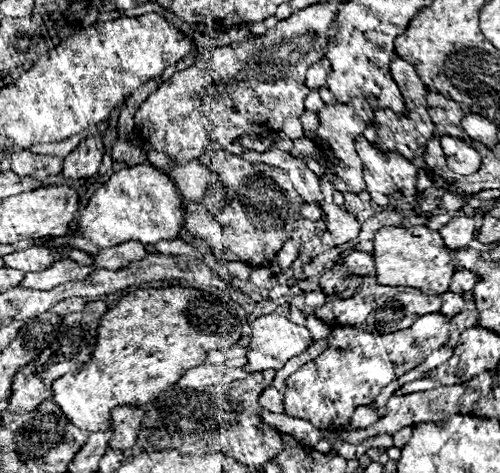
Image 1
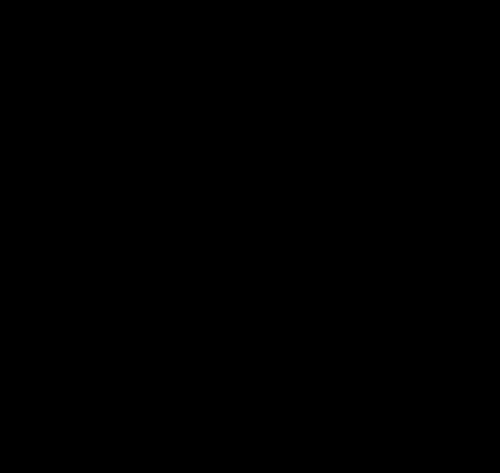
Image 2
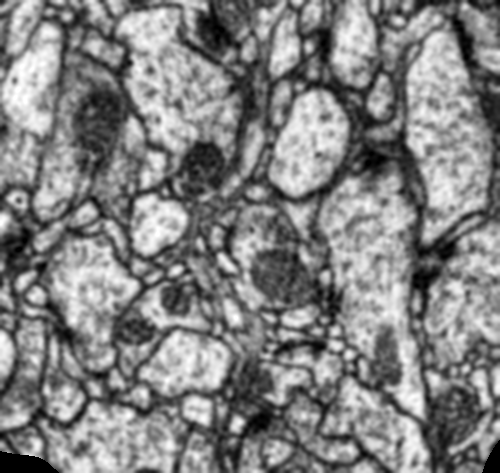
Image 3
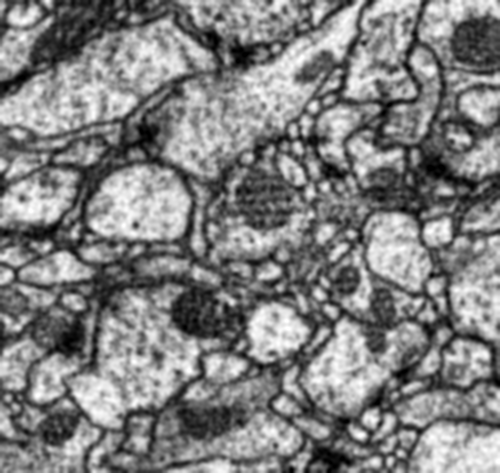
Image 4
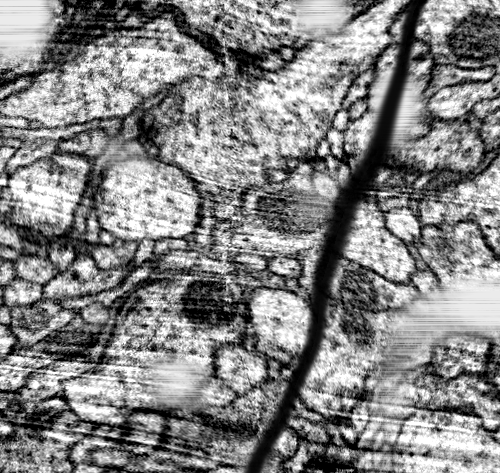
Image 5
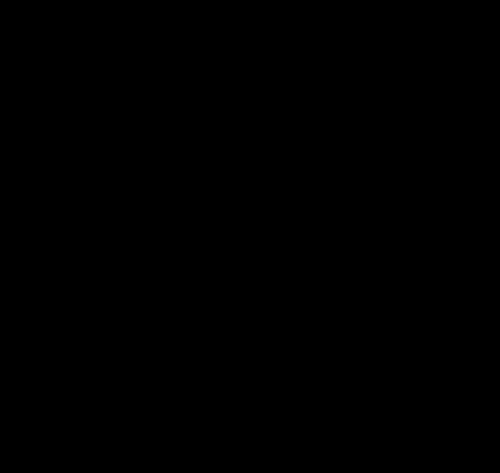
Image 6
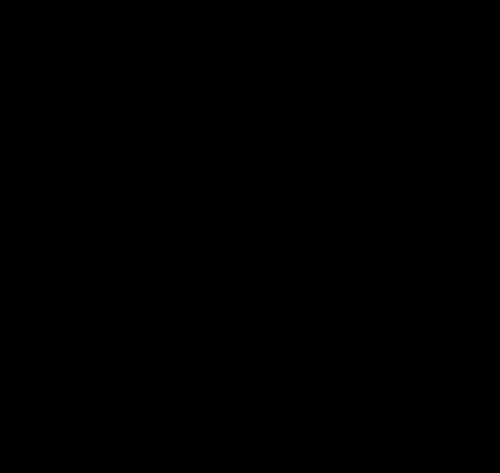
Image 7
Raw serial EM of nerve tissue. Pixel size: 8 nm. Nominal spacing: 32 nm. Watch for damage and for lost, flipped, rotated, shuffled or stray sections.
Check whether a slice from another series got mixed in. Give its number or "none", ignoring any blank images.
none

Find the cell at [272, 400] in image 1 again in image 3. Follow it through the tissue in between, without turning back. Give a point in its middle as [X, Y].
[84, 214]

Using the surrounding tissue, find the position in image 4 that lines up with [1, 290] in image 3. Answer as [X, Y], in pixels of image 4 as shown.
[378, 454]

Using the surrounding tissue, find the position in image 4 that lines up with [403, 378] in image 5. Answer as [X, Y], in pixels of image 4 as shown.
[418, 386]

